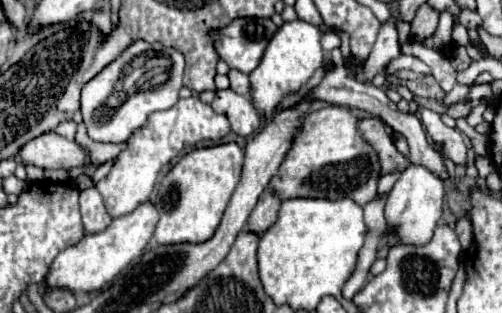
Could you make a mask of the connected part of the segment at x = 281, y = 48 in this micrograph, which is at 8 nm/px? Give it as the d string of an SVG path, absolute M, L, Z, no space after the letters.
M302 19L282 23L282 27L278 27L272 41L268 43L268 49L264 51L260 65L250 73L254 107L262 115L272 115L276 111L280 99L300 91L308 83L308 79L314 75L314 71L318 67L322 67L322 61L324 61L324 51L320 45L318 27L314 27L312 23L306 23Z

